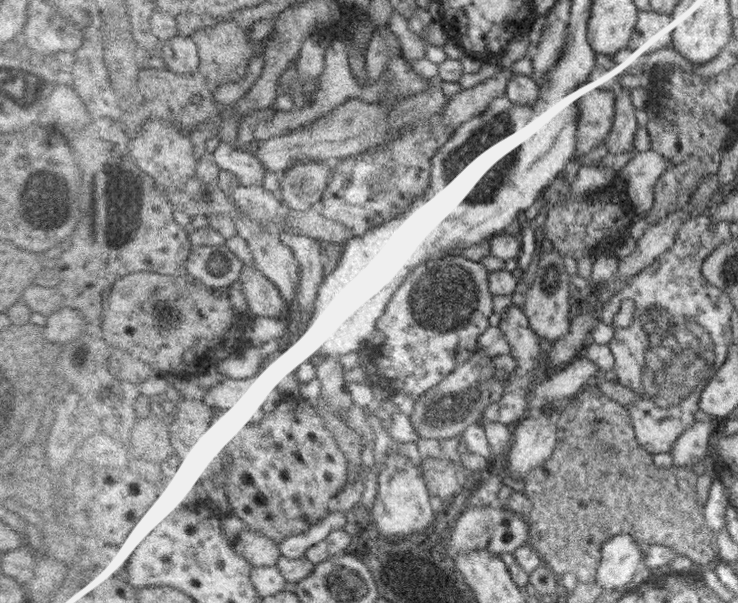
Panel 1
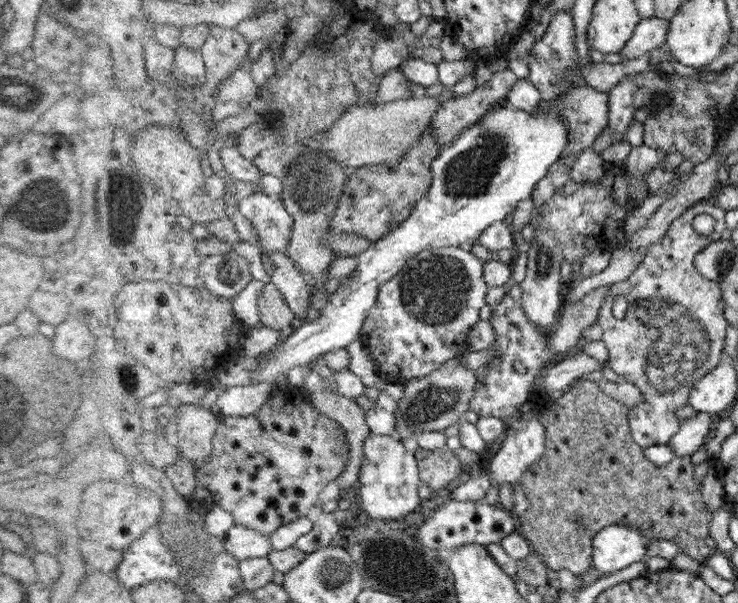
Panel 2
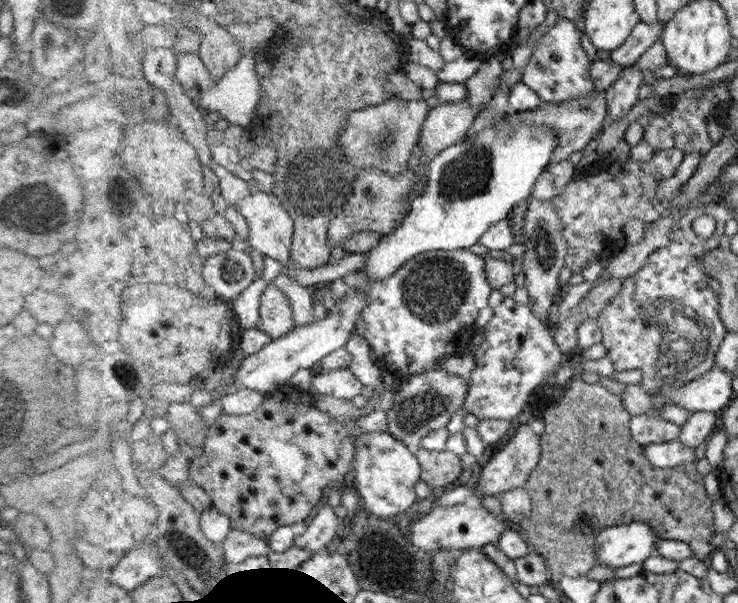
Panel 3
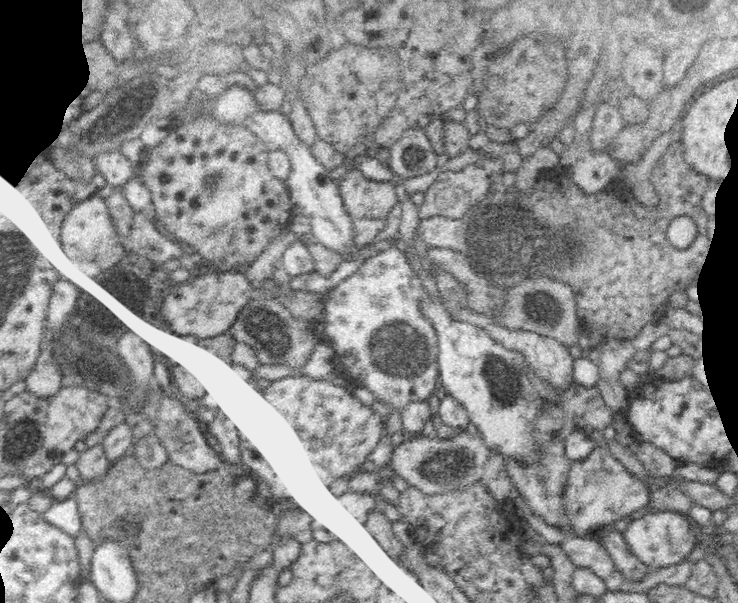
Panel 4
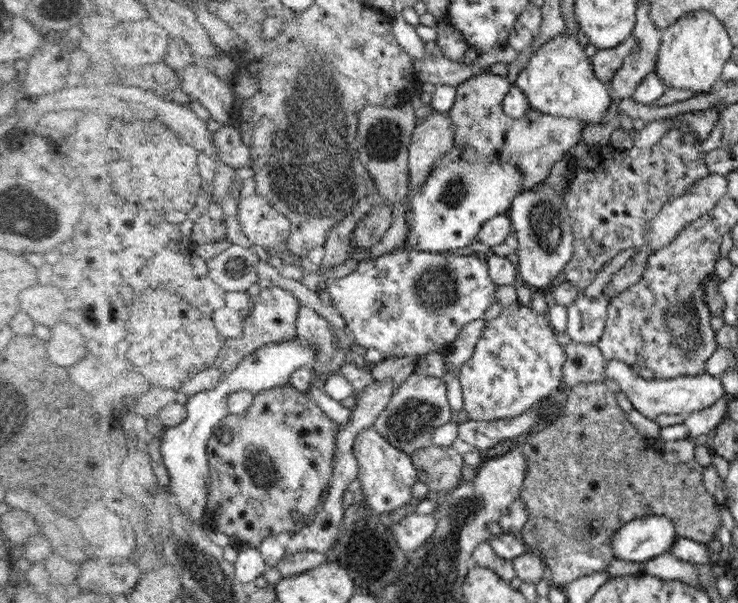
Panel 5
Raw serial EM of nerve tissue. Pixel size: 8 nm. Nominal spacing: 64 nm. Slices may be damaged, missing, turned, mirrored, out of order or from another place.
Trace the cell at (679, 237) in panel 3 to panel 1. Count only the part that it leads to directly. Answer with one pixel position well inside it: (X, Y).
(679, 336)

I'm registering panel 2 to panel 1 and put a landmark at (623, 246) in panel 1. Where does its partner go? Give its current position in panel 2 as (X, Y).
(615, 238)

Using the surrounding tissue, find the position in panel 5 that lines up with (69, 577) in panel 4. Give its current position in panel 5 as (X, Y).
(639, 584)

